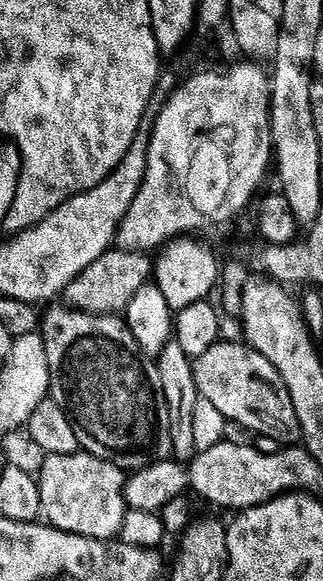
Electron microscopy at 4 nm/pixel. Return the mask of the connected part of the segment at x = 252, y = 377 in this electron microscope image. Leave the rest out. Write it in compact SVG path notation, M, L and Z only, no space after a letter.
M220 341L205 349L205 353L194 356L194 390L205 397L205 401L209 401L209 405L213 405L213 409L217 409L224 420L231 422L232 419L236 428L244 432L264 434L265 437L275 438L280 445L286 444L297 424L295 414L281 394L279 375L276 374L275 367L269 365L265 357L261 357L261 353L239 343Z

